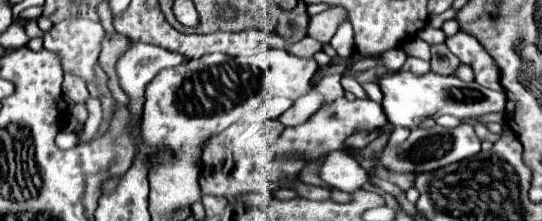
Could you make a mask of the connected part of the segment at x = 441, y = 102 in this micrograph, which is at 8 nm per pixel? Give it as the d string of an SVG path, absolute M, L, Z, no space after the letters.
M395 72L395 74L387 74L379 80L379 86L383 90L383 110L387 120L393 126L401 126L401 128L417 128L417 124L423 118L437 118L441 114L451 114L455 118L469 118L469 116L477 116L477 114L489 114L489 112L499 112L505 108L507 96L505 92L497 92L497 90L489 90L483 88L481 84L473 82L463 82L457 76L441 76L435 72L417 76L411 72Z

